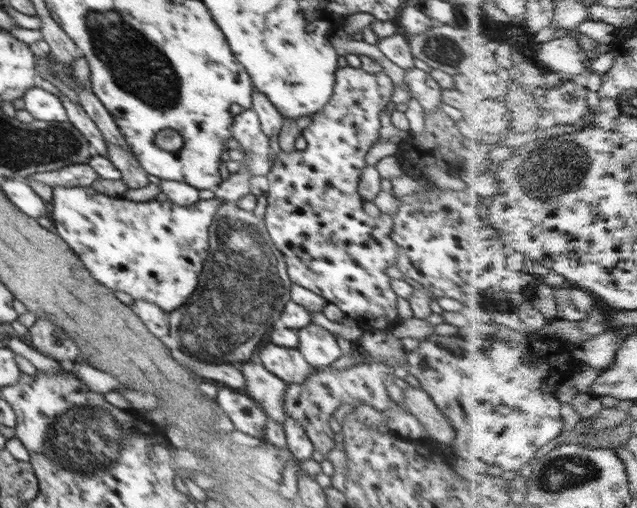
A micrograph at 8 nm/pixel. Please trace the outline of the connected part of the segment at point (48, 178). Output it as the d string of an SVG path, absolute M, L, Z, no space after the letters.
M71 164L70 166L65 166L64 168L59 168L58 171L50 171L50 172L41 172L34 173L33 175L28 176L26 179L27 182L35 182L36 180L40 183L45 183L46 186L52 186L55 184L60 184L68 187L88 187L99 178L96 174L96 171L88 164Z

